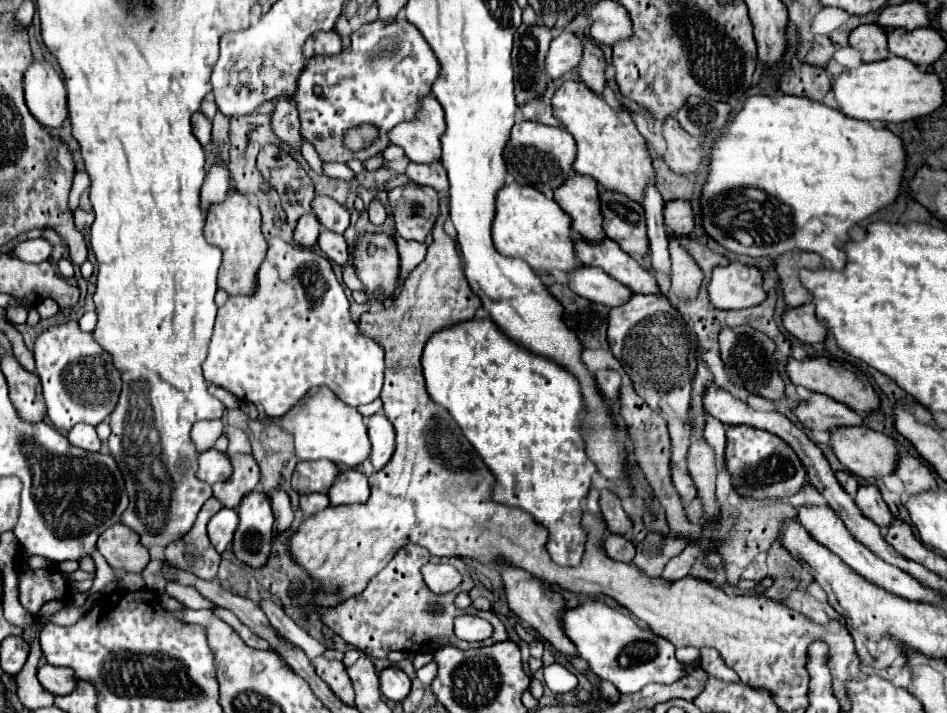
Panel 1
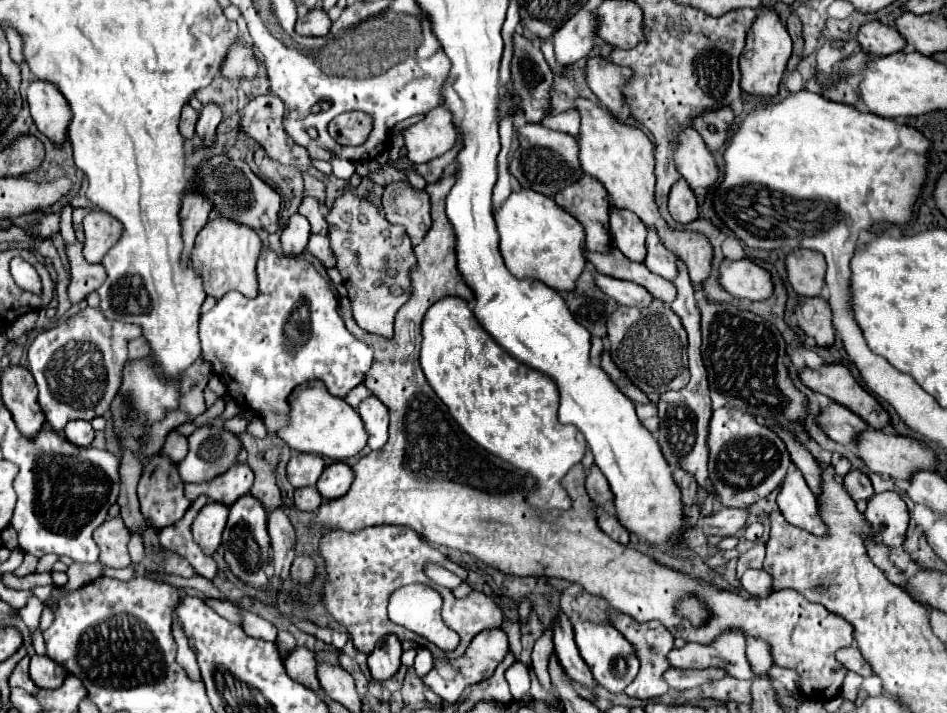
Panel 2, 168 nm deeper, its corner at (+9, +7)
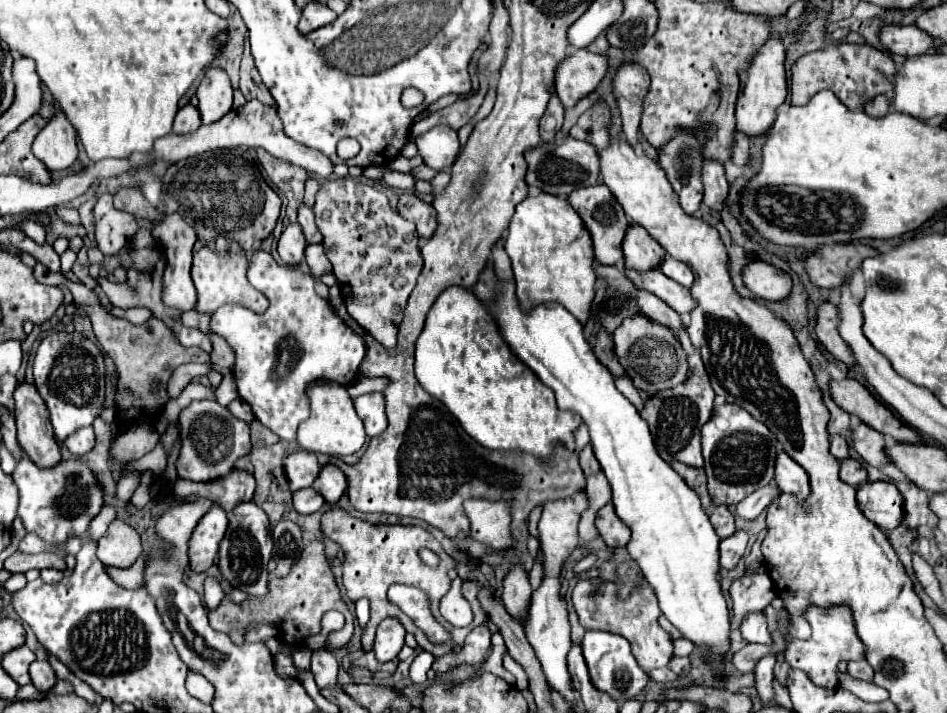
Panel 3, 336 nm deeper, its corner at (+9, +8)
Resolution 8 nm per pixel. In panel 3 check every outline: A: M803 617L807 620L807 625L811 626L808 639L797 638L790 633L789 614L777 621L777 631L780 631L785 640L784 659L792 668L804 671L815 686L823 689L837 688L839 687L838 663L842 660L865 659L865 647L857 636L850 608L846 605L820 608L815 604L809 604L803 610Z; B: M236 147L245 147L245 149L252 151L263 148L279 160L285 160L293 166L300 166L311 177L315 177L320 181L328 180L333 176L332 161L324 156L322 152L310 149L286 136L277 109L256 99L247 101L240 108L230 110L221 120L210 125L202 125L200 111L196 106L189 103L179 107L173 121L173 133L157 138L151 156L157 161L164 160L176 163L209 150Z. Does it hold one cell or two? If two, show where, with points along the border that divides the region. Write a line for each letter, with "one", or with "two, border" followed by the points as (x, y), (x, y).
A: one
B: two, border (203, 125), (187, 133), (172, 133)

